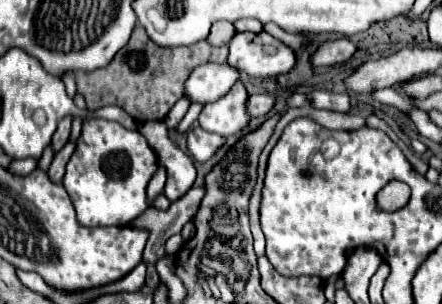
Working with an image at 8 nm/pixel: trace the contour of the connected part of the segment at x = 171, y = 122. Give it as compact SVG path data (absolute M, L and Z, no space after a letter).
M182 97L179 99L173 108L170 110L169 114L167 115L165 119L165 123L169 129L174 128L179 124L179 122L182 120L186 112L188 111L188 108L190 107L190 101L187 97Z

